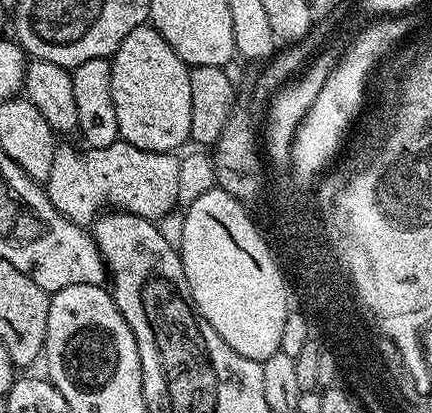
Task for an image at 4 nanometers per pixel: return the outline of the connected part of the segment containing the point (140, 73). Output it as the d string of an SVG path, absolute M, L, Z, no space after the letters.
M145 23L134 27L134 31L130 31L130 35L126 35L126 39L122 39L122 43L118 47L118 51L113 53L111 58L112 70L110 71L110 95L114 99L114 115L118 115L118 131L120 132L119 140L134 147L141 148L142 151L148 152L177 152L178 147L183 141L187 142L190 138L190 69L185 65L183 59L174 51L174 47L170 47L170 43L166 43L166 39L162 39L162 35L157 29L153 29L151 24Z

